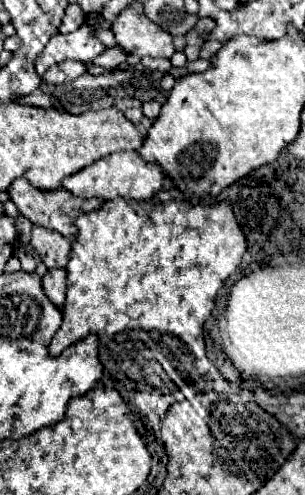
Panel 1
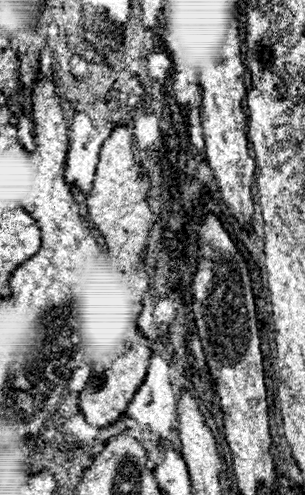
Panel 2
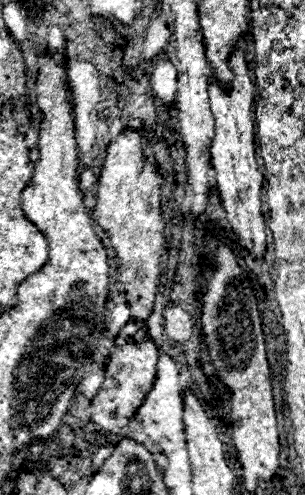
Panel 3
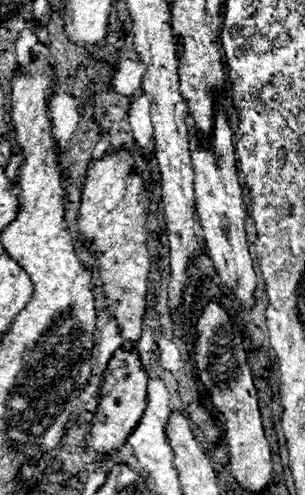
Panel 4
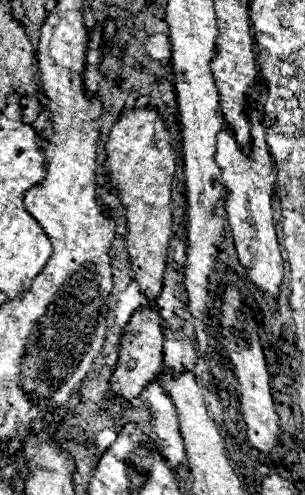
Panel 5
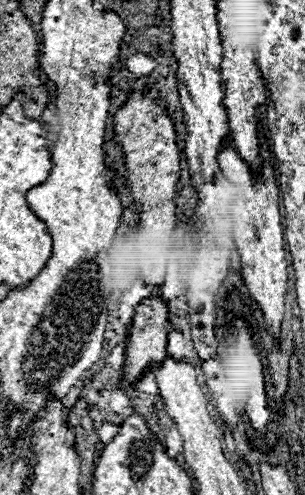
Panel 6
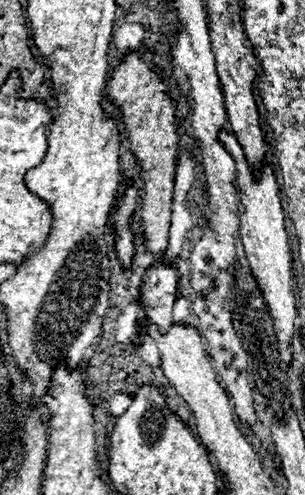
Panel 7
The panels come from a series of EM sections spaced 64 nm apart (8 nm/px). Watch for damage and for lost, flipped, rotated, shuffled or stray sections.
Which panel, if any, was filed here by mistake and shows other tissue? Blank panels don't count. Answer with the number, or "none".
1

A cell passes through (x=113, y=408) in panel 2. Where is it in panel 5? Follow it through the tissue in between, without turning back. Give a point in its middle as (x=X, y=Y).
(x=141, y=355)

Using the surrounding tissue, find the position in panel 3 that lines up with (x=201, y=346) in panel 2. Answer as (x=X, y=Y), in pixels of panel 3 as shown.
(x=207, y=357)

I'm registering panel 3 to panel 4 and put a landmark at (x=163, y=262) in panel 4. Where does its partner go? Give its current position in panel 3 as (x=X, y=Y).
(x=182, y=231)

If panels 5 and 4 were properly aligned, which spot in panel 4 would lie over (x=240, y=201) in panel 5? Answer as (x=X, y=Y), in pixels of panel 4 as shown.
(x=220, y=229)

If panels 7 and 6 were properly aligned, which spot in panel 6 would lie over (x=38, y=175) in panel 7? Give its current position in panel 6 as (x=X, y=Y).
(x=43, y=192)

